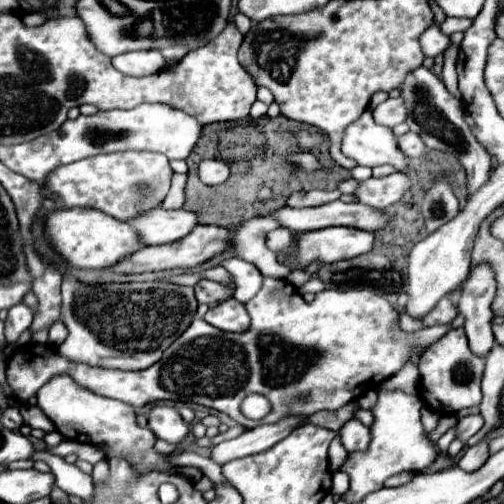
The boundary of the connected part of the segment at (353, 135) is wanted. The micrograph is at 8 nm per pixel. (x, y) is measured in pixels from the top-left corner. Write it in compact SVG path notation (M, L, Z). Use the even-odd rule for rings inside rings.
M369 109L355 123L351 123L351 127L347 127L343 137L343 153L367 167L393 165L395 171L401 173L409 169L409 159L399 149L397 137L389 127L377 125Z

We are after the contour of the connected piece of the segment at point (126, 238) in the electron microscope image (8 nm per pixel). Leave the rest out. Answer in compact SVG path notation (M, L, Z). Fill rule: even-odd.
M57 209L47 217L47 235L55 251L73 267L109 269L139 249L139 235L123 221L95 209Z

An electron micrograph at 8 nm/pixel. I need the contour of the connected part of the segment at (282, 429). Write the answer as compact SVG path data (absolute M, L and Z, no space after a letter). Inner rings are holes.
M289 415L289 417L281 419L279 423L259 425L255 429L247 429L239 437L215 445L211 459L217 461L219 465L225 465L231 459L239 459L239 457L247 457L247 455L267 451L275 443L285 439L293 429L303 425L305 421L307 421L307 415Z

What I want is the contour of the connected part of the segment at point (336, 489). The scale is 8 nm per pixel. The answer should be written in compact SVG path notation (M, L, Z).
M333 473L333 487L331 487L331 493L333 495L343 495L349 487L349 477L345 473Z

